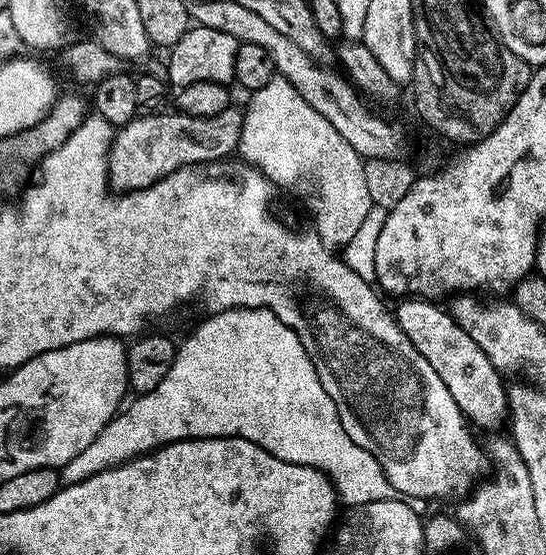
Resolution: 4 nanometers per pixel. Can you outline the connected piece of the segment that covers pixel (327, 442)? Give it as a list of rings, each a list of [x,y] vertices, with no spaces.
[[[232,307],[229,311],[219,311],[205,318],[209,319],[203,320],[194,329],[193,333],[186,337],[185,344],[182,342],[178,346],[177,356],[171,365],[170,371],[167,372],[167,377],[163,377],[163,381],[159,381],[159,385],[155,385],[155,389],[151,389],[147,394],[137,395],[134,398],[134,403],[131,404],[132,402],[130,402],[124,410],[118,413],[105,426],[103,433],[99,433],[99,437],[95,437],[95,441],[91,441],[91,445],[87,445],[87,449],[83,449],[83,453],[71,457],[71,461],[60,464],[59,474],[64,486],[70,487],[87,477],[91,477],[95,473],[103,473],[112,467],[119,467],[123,463],[130,463],[131,460],[137,459],[141,455],[147,455],[150,451],[157,450],[158,447],[166,447],[168,443],[178,443],[184,439],[226,439],[227,437],[235,437],[236,439],[251,441],[255,445],[259,445],[267,453],[271,453],[288,463],[307,465],[308,467],[319,469],[333,482],[333,488],[337,490],[338,500],[346,508],[367,505],[371,501],[387,501],[388,499],[402,498],[399,489],[395,489],[395,485],[391,485],[387,481],[387,477],[383,473],[379,461],[375,457],[371,457],[371,453],[367,453],[367,449],[355,445],[355,441],[351,441],[351,437],[347,437],[347,429],[343,429],[343,425],[339,421],[339,413],[337,412],[335,401],[331,401],[327,389],[323,389],[323,385],[319,381],[319,373],[315,369],[315,365],[307,353],[307,349],[303,349],[301,338],[290,327],[283,325],[283,321],[279,321],[279,317],[275,313],[271,313],[265,307]]]

